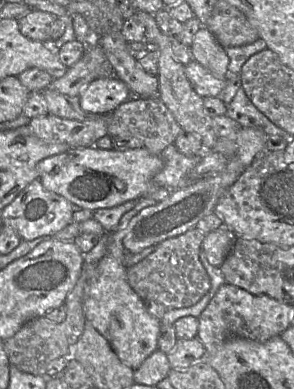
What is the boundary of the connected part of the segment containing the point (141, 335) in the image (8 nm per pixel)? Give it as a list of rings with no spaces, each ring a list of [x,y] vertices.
[[[253,127],[241,128],[233,138],[218,138],[212,151],[227,158],[227,165],[222,172],[191,182],[187,187],[172,192],[168,198],[140,211],[130,220],[127,227],[117,228],[109,234],[107,251],[98,262],[96,279],[88,285],[83,311],[86,321],[109,342],[118,358],[133,370],[158,350],[161,323],[148,313],[144,301],[129,285],[126,261],[148,247],[195,228],[202,218],[213,213],[222,194],[265,150],[267,138],[264,132]]]

